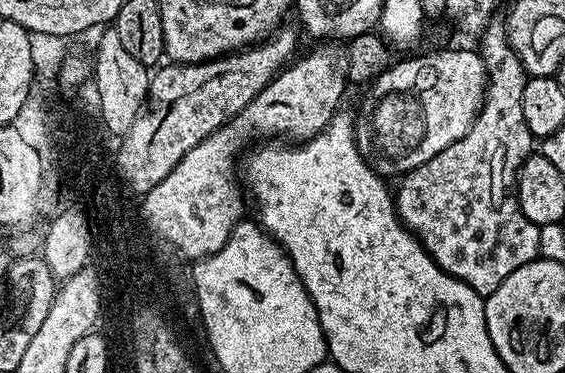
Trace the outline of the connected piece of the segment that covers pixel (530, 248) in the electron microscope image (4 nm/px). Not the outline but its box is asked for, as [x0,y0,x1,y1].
[394,17,543,297]

